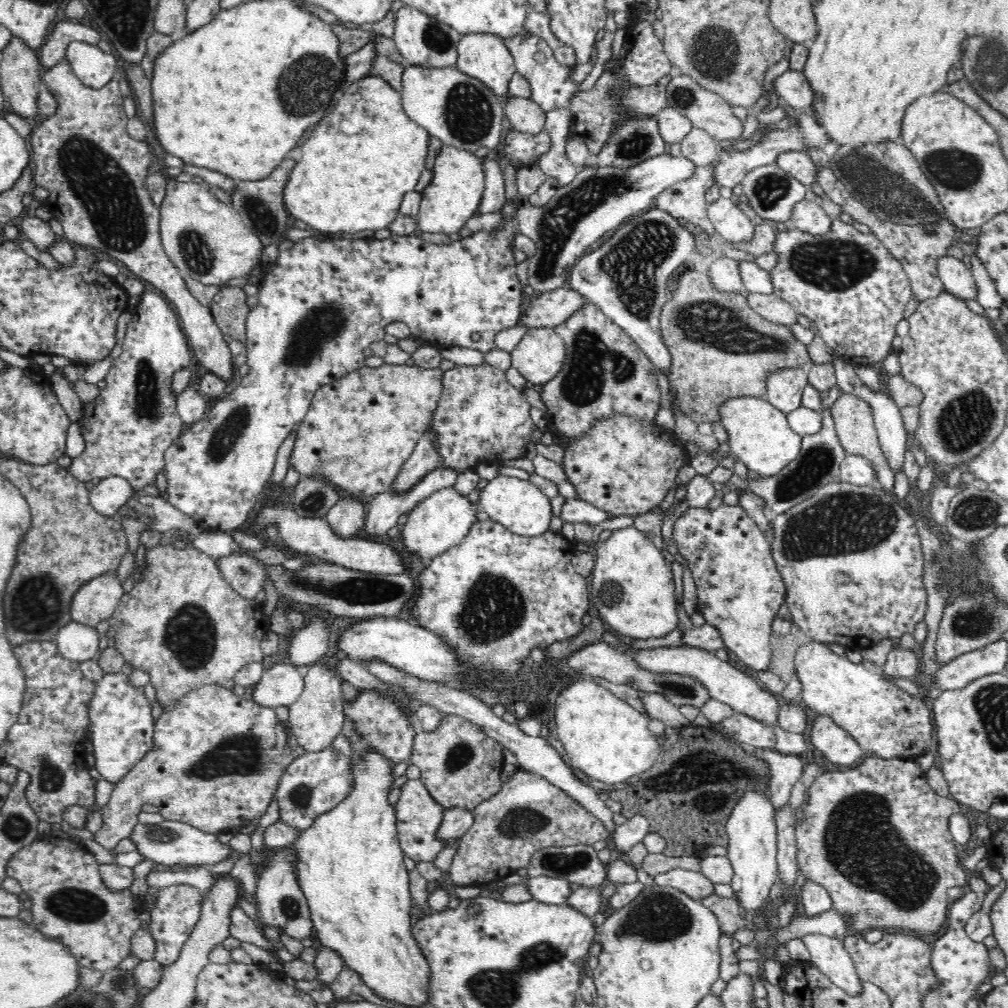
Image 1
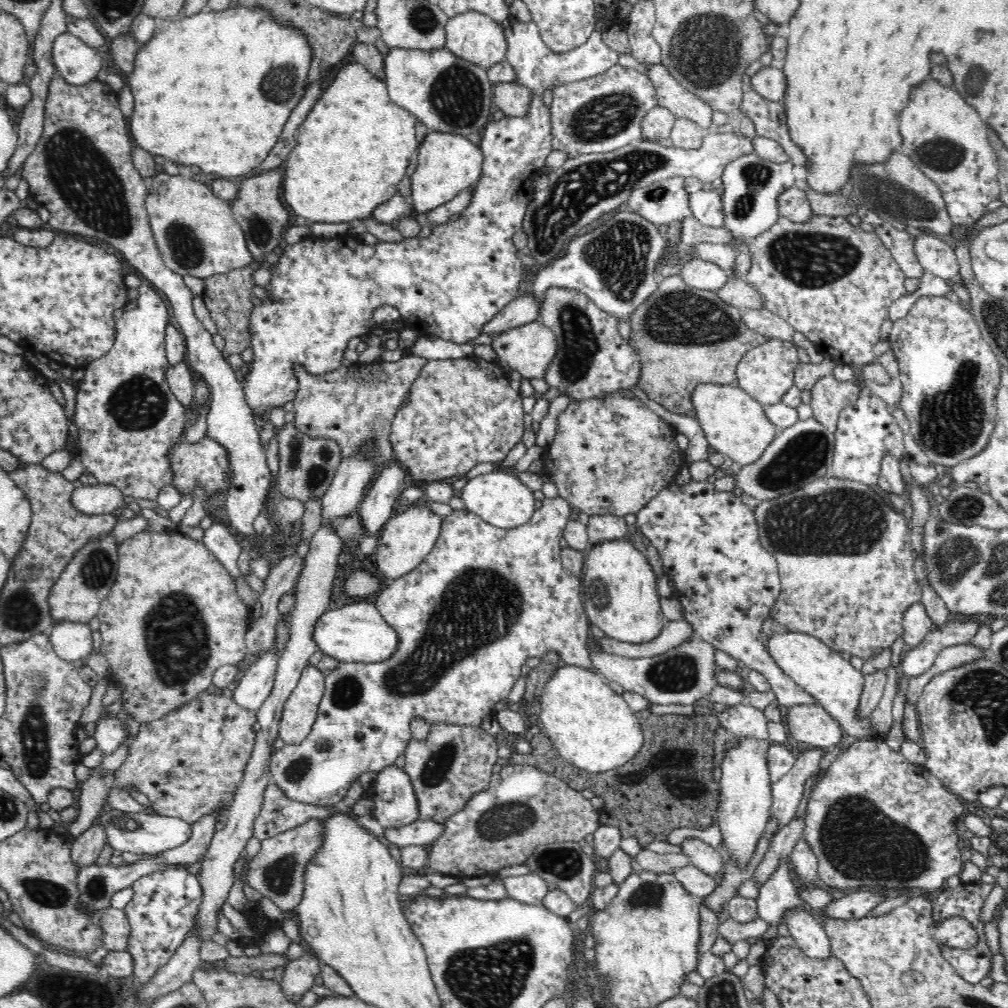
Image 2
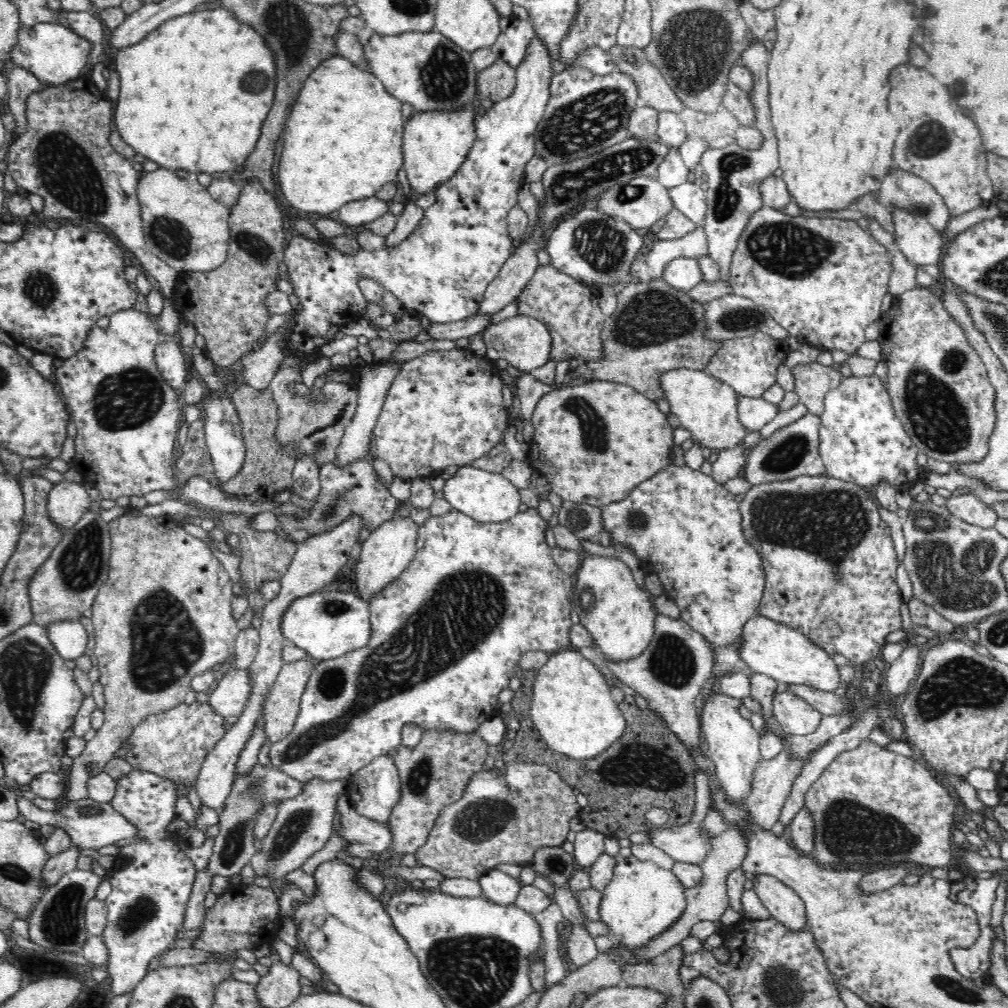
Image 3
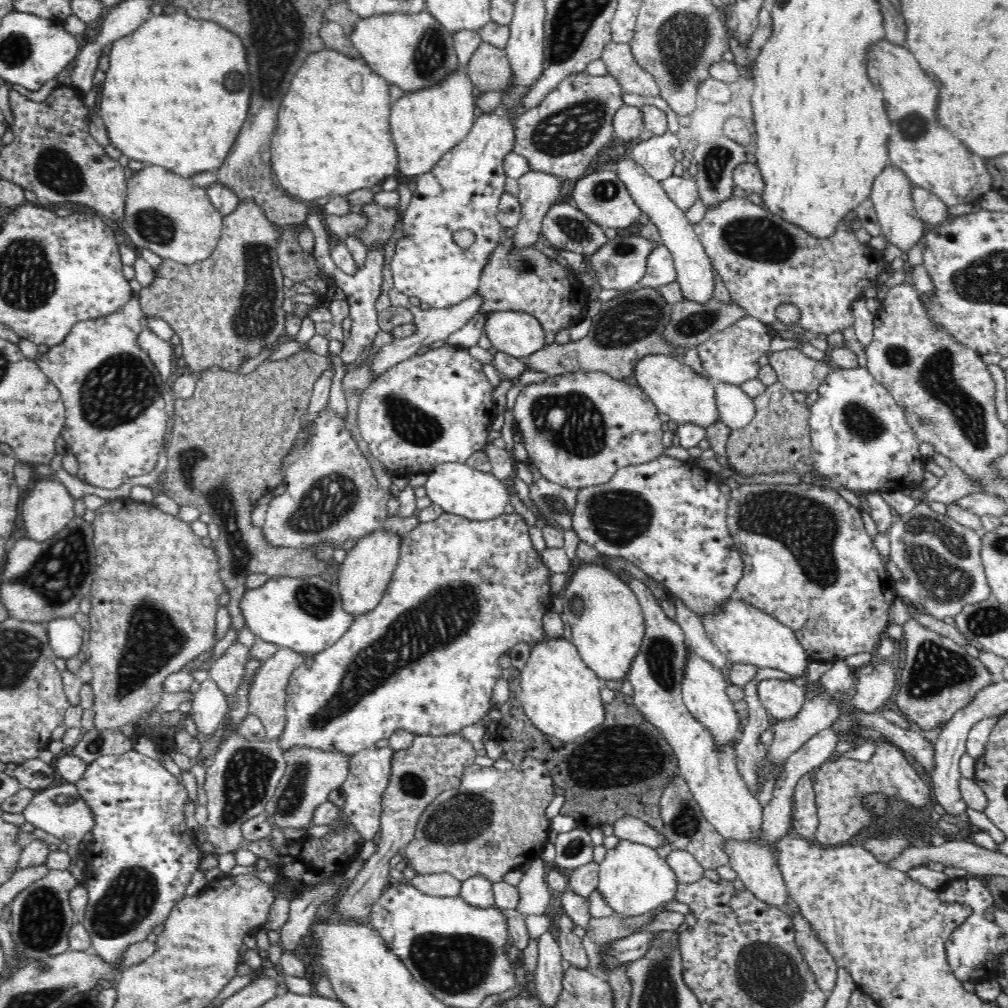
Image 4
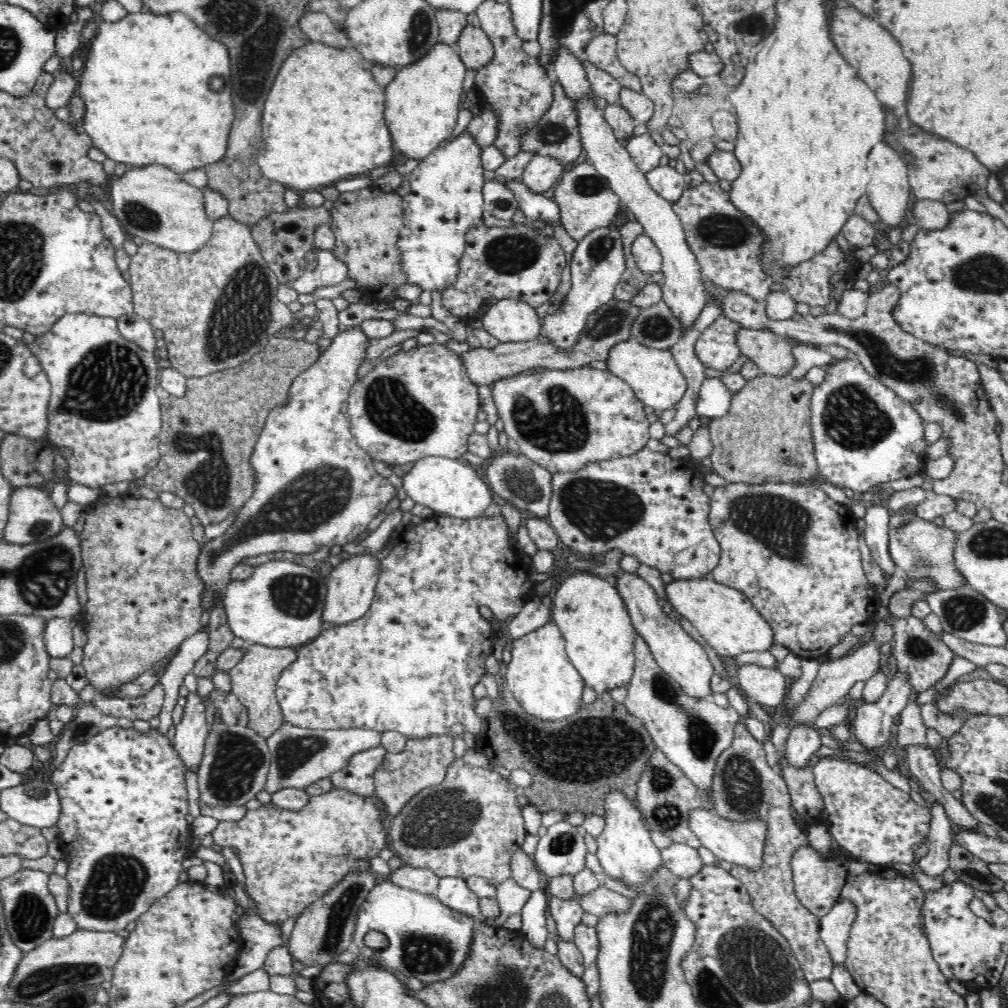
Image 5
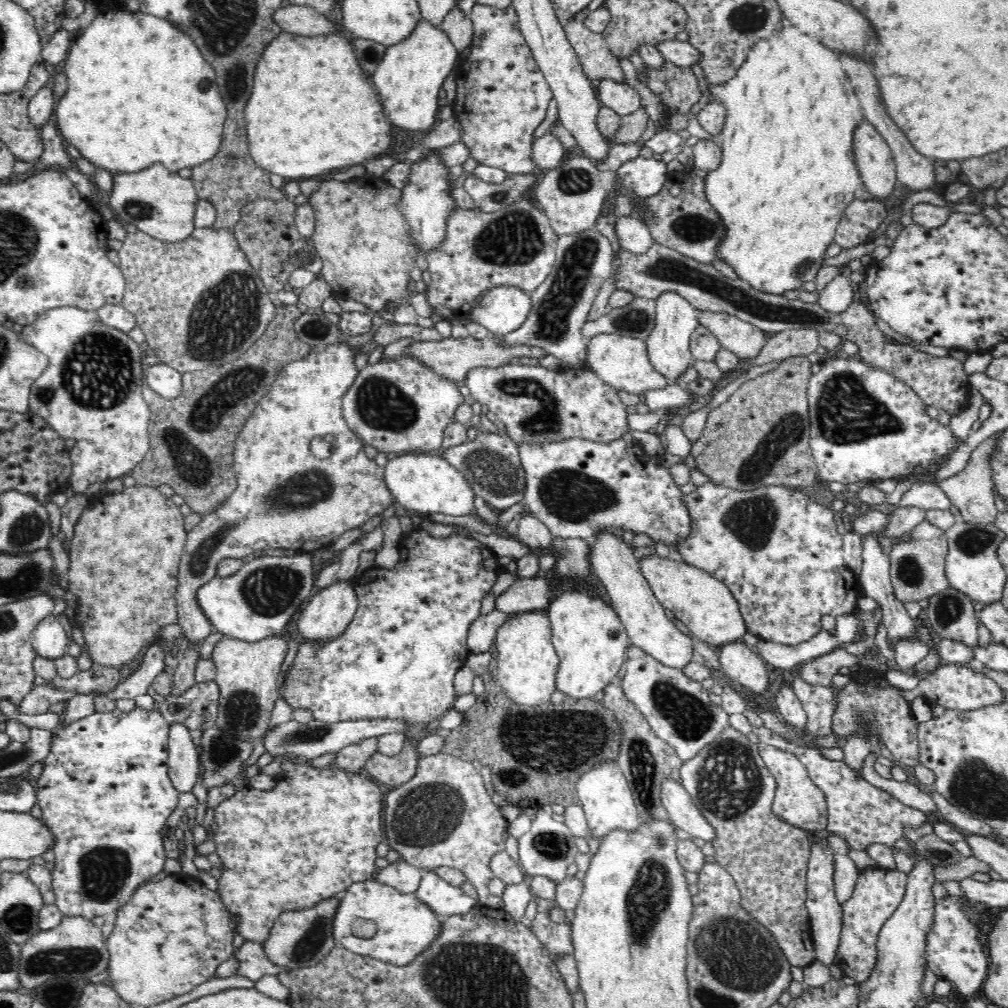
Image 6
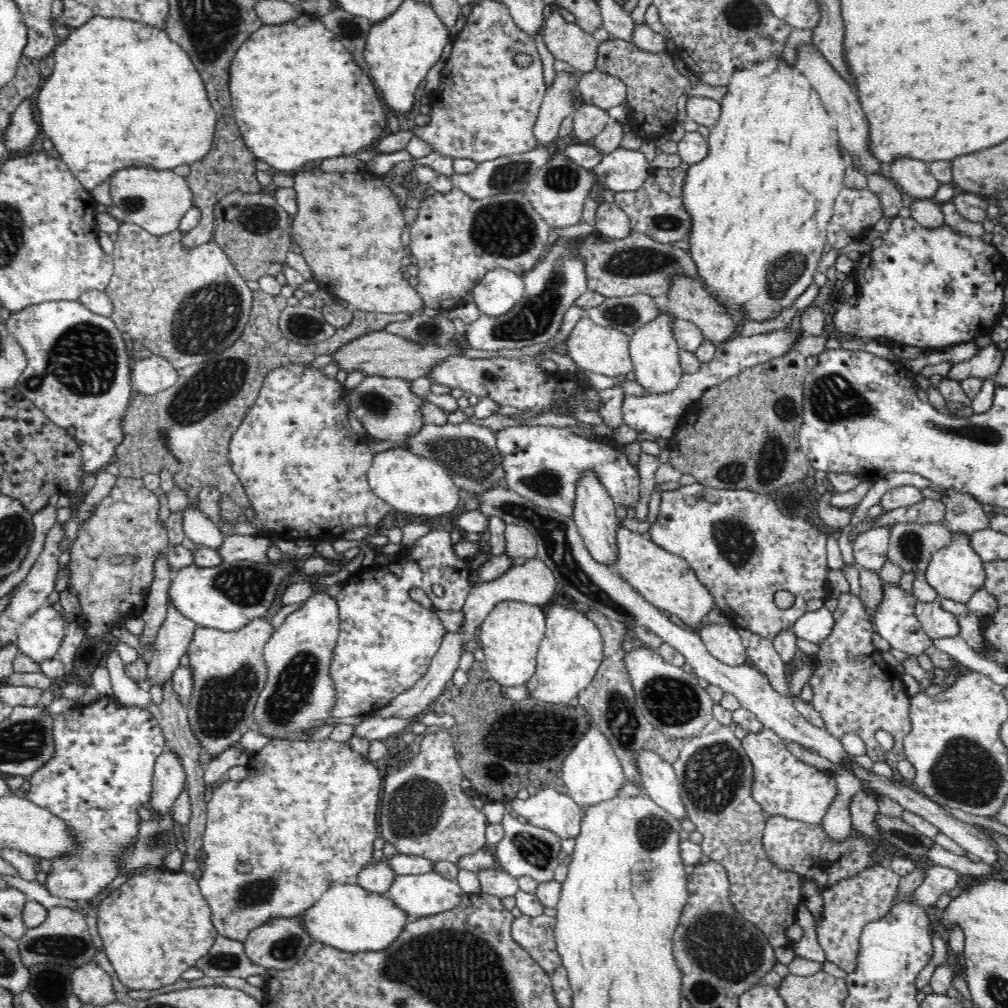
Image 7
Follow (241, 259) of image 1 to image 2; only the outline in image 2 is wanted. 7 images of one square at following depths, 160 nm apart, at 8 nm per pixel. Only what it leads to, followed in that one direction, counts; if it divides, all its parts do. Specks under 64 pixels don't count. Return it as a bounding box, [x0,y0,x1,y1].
[145,172,251,279]

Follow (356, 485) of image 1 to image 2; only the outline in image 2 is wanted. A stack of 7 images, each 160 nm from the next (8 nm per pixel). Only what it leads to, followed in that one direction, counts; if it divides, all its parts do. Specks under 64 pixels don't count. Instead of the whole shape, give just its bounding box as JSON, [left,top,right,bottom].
[293,354,427,471]

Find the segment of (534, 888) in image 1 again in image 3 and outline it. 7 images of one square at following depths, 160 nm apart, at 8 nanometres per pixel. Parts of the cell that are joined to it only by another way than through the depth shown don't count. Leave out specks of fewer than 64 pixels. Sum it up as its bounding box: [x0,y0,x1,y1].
[479,865,538,905]

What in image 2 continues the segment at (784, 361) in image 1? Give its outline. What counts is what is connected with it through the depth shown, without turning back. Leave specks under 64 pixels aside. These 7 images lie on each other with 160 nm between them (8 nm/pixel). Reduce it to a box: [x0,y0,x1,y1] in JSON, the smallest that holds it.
[628,273,772,415]

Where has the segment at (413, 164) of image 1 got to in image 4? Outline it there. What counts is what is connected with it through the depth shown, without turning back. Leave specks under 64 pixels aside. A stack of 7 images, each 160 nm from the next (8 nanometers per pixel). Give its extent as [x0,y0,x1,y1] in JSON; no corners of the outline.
[268,48,399,205]

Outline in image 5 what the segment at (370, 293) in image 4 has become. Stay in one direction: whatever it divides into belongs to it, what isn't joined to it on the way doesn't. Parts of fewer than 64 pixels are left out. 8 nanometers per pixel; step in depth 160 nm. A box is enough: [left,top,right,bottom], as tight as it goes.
[196,325,398,610]

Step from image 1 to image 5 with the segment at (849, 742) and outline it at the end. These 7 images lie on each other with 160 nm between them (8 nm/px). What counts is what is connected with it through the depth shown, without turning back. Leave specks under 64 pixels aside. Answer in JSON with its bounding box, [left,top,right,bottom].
[737,663,789,708]

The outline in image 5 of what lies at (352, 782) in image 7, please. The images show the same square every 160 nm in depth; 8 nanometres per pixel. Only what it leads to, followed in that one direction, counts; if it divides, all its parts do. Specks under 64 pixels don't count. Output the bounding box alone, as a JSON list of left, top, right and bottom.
[211,787,387,922]

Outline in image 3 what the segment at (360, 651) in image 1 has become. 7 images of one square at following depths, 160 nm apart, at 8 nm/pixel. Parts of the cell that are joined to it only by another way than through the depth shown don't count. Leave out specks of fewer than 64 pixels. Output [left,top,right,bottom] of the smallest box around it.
[279,592,370,661]

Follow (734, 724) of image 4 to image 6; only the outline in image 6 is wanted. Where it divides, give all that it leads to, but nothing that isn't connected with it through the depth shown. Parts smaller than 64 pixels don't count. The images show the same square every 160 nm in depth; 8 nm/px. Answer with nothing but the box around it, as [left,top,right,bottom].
[590,530,692,671]

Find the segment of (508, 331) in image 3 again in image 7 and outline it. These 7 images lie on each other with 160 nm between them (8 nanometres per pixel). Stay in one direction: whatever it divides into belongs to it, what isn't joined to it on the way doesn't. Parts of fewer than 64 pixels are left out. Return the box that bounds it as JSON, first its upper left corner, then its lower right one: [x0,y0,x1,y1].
[472,267,525,315]

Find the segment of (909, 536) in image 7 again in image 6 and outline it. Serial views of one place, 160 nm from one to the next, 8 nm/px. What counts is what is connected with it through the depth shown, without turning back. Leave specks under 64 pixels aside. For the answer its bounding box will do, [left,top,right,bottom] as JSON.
[889,521,949,603]

